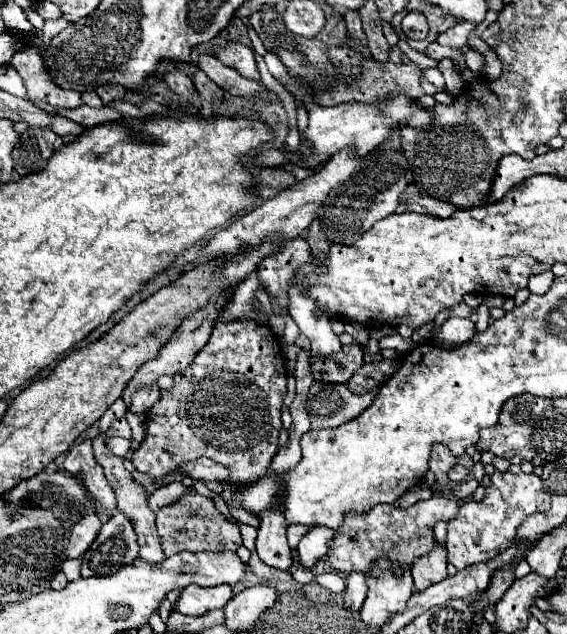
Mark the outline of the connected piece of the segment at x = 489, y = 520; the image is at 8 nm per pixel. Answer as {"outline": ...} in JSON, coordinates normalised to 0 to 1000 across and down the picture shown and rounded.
{"outline":[[[878,746],[864,752],[864,765],[857,768],[850,790],[822,790],[801,819],[790,825],[787,866],[790,888],[808,901],[829,894],[832,888],[857,888],[871,882],[878,872],[892,869],[907,856],[907,844],[917,825],[938,812],[966,806],[970,781],[956,768],[956,756],[945,746]]]}

